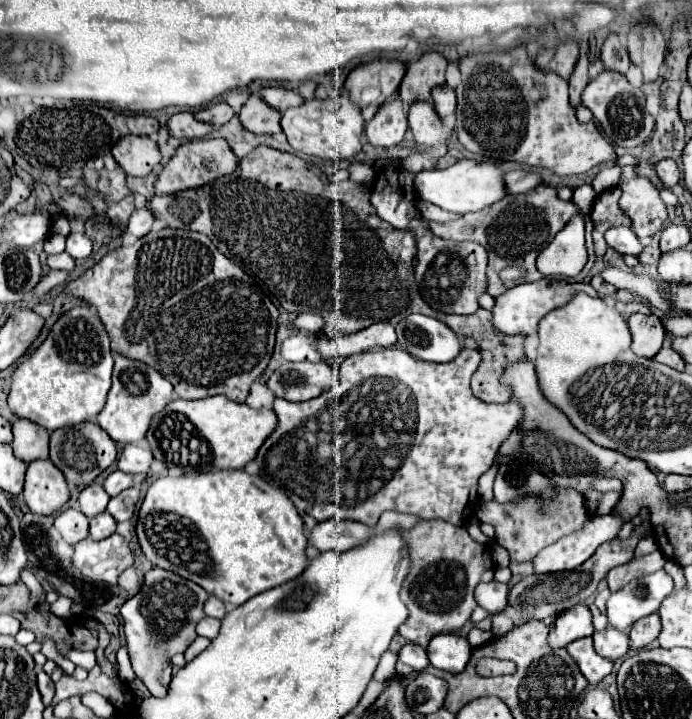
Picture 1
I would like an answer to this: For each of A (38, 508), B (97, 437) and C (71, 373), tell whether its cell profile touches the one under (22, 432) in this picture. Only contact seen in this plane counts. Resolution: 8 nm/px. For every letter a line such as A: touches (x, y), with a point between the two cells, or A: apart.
A: touches (38, 459)
B: touches (49, 446)
C: touches (35, 423)

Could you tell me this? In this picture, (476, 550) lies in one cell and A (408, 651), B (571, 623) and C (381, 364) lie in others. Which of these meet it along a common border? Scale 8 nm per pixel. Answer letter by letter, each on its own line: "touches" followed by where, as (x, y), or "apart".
A: touches (417, 644)
B: apart
C: touches (444, 520)

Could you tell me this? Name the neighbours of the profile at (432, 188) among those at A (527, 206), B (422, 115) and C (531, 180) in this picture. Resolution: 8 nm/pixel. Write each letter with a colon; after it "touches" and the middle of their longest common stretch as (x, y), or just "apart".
A: touches (484, 207)
B: touches (425, 170)
C: touches (506, 186)

